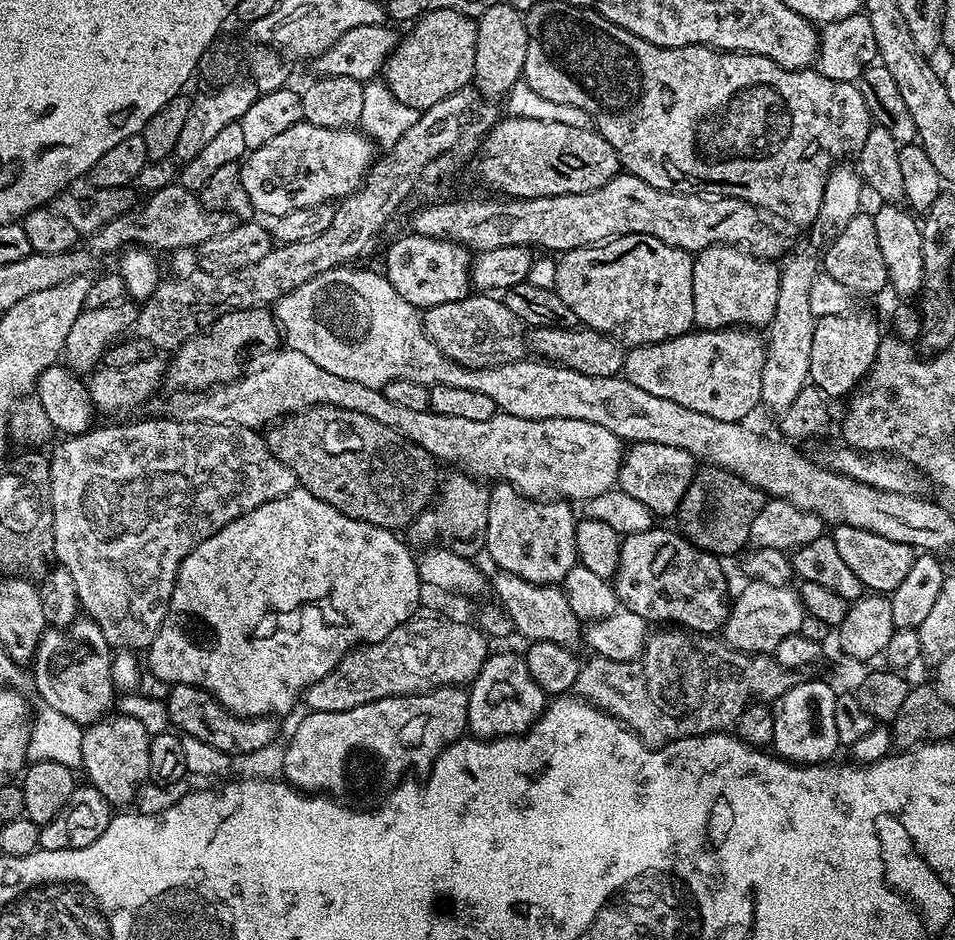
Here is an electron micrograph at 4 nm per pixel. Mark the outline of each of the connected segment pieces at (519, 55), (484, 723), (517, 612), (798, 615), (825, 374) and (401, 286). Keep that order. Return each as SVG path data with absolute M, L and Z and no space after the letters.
M497 2L476 20L474 84L481 92L491 94L496 98L503 97L510 92L516 80L523 77L528 45L528 31L524 18L525 13L511 2Z
M493 651L482 670L473 678L468 688L468 727L473 737L482 740L494 740L502 736L523 736L536 724L546 707L546 694L534 678L530 678L530 670L526 670L523 655L512 652Z
M497 571L496 577L491 577L490 588L496 591L499 607L503 609L505 615L512 620L512 627L517 633L519 631L525 636L525 641L531 642L541 640L542 642L558 642L562 646L575 649L576 643L580 644L582 640L582 622L574 614L574 610L570 610L570 602L566 602L564 597L564 589L560 586L550 584L535 584L528 582L526 578L518 578L518 574L510 574L509 572Z
M753 580L745 583L740 593L735 593L728 610L728 620L723 626L722 636L733 648L743 652L761 654L775 653L782 638L799 633L805 610L800 593L789 585L770 586L767 582Z
M853 310L843 316L819 317L814 326L814 343L810 345L809 381L829 398L844 395L847 397L872 371L872 363L875 362L878 354L881 335L882 329L880 329L879 322L859 310Z
M407 235L389 246L382 267L390 286L394 286L394 290L402 294L406 302L410 302L417 310L427 310L440 303L462 300L469 295L470 252L465 245L450 240Z

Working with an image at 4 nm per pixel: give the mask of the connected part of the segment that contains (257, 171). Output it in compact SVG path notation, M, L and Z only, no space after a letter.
M301 122L290 126L290 130L282 130L282 134L270 138L270 142L251 149L240 164L240 181L253 209L257 213L265 212L268 218L275 218L290 214L290 210L302 210L302 206L336 202L355 192L374 163L372 148L373 141L356 128L327 128Z

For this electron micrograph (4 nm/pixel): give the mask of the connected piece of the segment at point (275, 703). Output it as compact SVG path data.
M297 487L290 494L282 498L274 498L274 502L266 502L222 526L218 534L206 538L198 547L186 557L180 564L176 575L174 594L168 603L166 618L154 638L154 642L146 649L146 668L153 672L165 685L189 684L206 690L222 706L226 706L234 714L239 716L262 716L265 714L277 714L276 712L288 712L303 697L306 691L314 682L326 678L334 666L348 652L357 646L377 644L390 630L402 626L417 608L421 607L420 591L422 585L420 575L416 573L417 557L412 556L413 549L403 539L399 540L395 531L387 528L379 528L368 524L365 520L355 520L346 514L342 514L334 506L314 498L306 489Z

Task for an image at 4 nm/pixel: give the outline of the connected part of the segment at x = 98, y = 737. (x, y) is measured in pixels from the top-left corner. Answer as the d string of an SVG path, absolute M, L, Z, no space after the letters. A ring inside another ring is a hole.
M109 714L84 728L82 738L82 772L113 806L128 806L150 776L150 731L136 716Z

